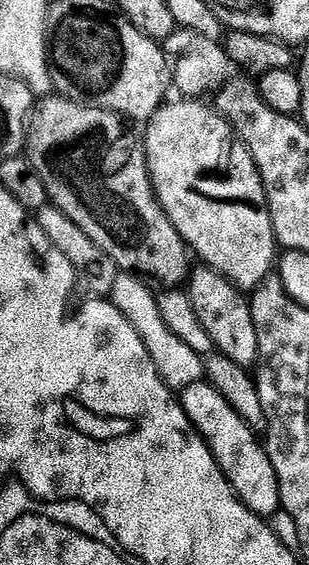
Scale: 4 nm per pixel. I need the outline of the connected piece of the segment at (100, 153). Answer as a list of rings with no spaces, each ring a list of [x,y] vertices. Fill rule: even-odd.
[[[53,94],[40,101],[39,111],[28,125],[27,159],[35,166],[39,178],[43,178],[52,207],[63,210],[63,214],[67,214],[67,218],[71,218],[71,222],[75,222],[75,226],[79,226],[79,230],[83,230],[103,254],[117,263],[122,273],[136,274],[141,278],[150,276],[155,283],[162,284],[162,289],[177,290],[191,275],[191,252],[157,200],[153,181],[149,179],[142,137],[125,127],[129,127],[126,121],[114,112],[88,108],[66,100],[60,94]]]

